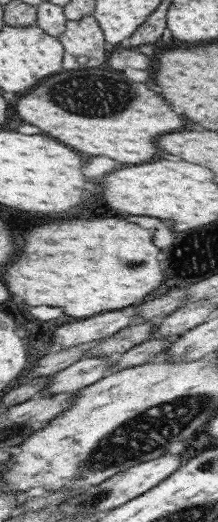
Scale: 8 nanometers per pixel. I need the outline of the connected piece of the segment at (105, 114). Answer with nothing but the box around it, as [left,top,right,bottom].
[16,67,186,165]

